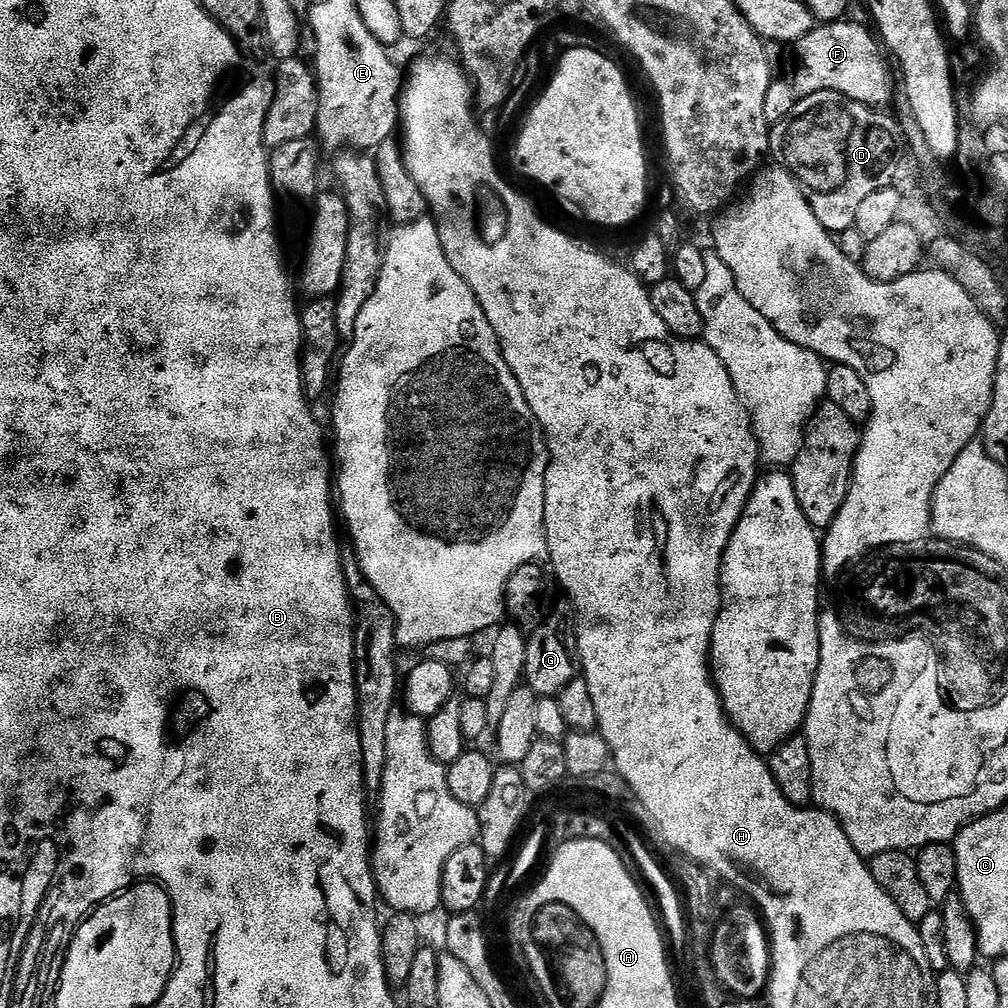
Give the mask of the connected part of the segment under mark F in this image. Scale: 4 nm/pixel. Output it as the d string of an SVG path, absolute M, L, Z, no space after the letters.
M848 19L821 23L814 26L810 34L796 41L796 66L790 79L797 97L820 92L838 92L852 101L862 102L863 105L877 110L887 107L893 101L894 91L894 83L892 84L888 74L889 57L867 23L855 24Z

